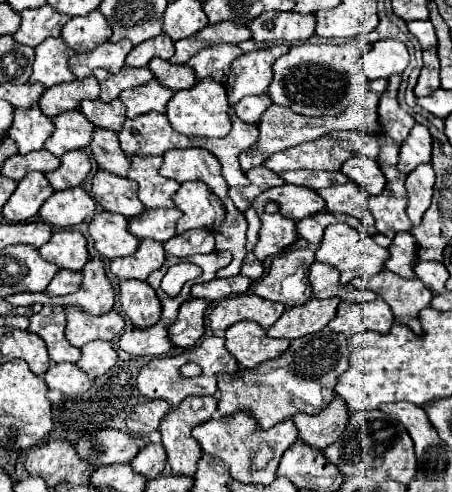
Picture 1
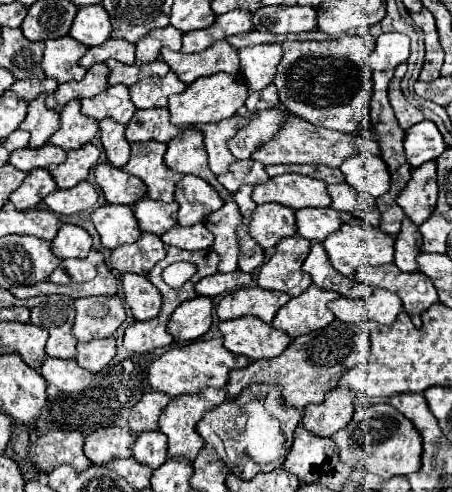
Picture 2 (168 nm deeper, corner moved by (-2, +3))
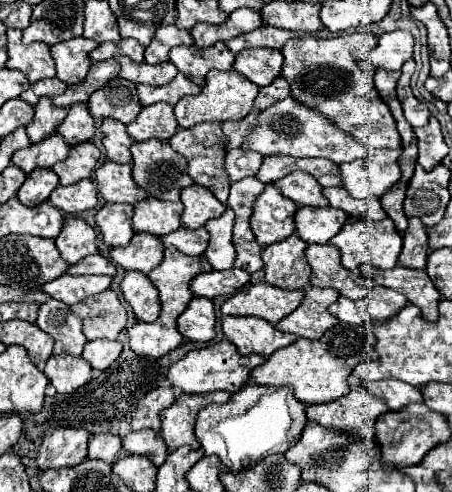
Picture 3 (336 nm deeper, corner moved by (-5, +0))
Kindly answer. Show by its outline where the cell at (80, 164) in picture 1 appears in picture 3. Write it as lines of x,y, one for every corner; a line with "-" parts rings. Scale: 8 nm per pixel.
85,141
81,145
73,145
67,159
59,161
53,167
53,171
59,175
61,185
73,185
81,179
91,177
97,159
99,159
99,149
91,141

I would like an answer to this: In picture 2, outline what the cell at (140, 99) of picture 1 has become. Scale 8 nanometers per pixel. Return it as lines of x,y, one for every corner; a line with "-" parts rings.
168,72
162,78
150,76
150,78
142,80
142,82
136,82
134,86
130,86
130,96
132,96
134,106
140,108
140,110
166,108
168,98
172,94
180,94
184,90
186,90
186,86
178,80
178,76

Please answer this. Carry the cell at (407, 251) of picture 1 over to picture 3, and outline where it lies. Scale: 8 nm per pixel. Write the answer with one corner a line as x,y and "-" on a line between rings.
411,217
409,227
403,233
403,251
399,255
399,261
411,269
425,269
427,255
429,255
427,227
423,225
421,219

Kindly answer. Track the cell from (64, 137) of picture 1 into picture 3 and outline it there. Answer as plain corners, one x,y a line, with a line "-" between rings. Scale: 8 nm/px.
77,103
77,105
69,107
67,117
57,127
57,133
71,147
77,145
77,143
89,141
93,137
93,133
95,133
95,121
93,121
93,117
89,113
87,103

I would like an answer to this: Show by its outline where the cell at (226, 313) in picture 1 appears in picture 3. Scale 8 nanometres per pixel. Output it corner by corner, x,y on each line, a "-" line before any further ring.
267,283
245,285
221,305
221,313
223,315
253,315
269,323
277,323
301,305
303,295
305,295
303,289
285,291

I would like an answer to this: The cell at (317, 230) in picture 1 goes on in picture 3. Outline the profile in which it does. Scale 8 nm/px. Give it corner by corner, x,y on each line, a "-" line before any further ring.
299,207
295,227
305,243
327,243
347,221
347,213
333,207

